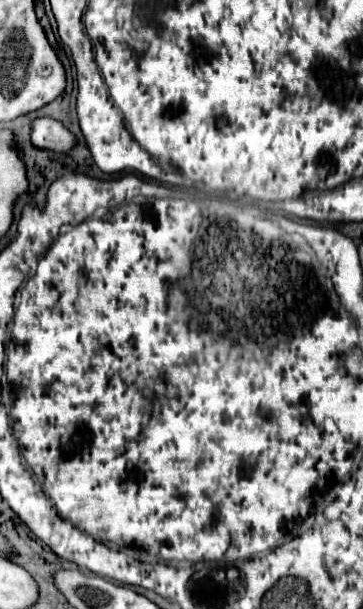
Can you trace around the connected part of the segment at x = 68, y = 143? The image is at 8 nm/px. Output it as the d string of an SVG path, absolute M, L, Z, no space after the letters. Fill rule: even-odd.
M40 118L32 122L32 144L44 150L70 154L76 148L76 136L68 128L64 128L62 122Z

